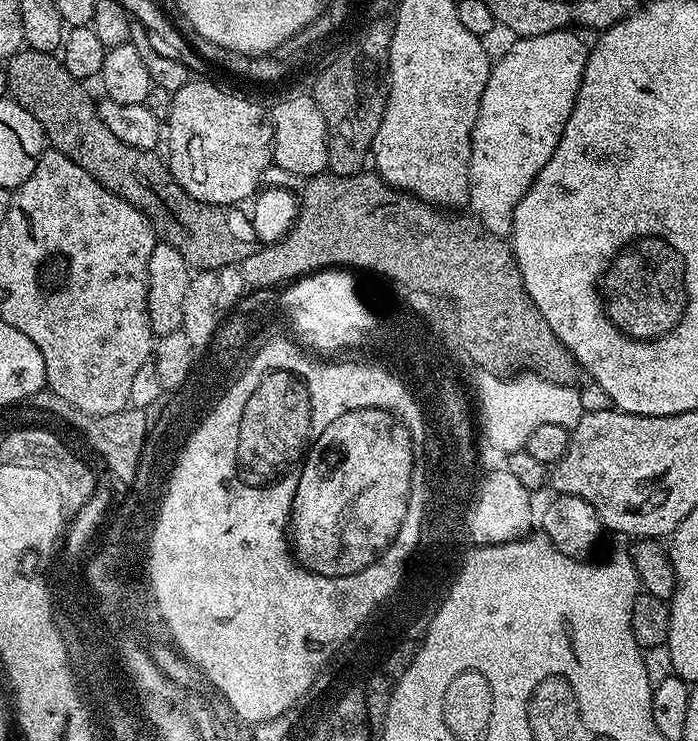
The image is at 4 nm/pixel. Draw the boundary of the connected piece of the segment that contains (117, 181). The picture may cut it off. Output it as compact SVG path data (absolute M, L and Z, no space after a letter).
M25 47L8 57L8 92L11 99L21 104L42 126L47 143L55 151L66 154L70 162L78 162L86 174L90 174L106 190L118 194L130 206L142 210L142 214L152 223L161 241L172 238L172 230L180 230L180 214L196 212L194 198L174 182L167 163L156 157L155 151L138 150L126 146L126 142L114 138L102 122L96 109L97 101L87 92L85 85L66 70L59 55L39 52Z

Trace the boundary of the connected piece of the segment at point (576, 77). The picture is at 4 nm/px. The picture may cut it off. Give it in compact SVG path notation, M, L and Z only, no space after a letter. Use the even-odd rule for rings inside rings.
M565 30L513 39L504 57L493 63L472 131L467 203L471 215L490 234L511 237L518 202L530 190L542 166L550 162L562 130L570 122L590 51L583 38L575 34L580 35Z

